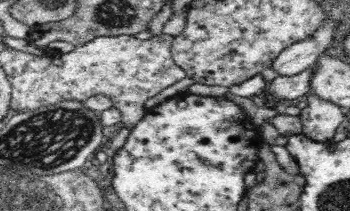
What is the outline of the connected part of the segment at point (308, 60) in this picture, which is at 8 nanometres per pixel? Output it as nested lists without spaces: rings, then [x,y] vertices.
[[[322,23],[312,39],[289,45],[273,59],[269,67],[278,77],[298,75],[313,67],[316,58],[329,47],[330,39],[334,39],[334,24],[323,26]]]

